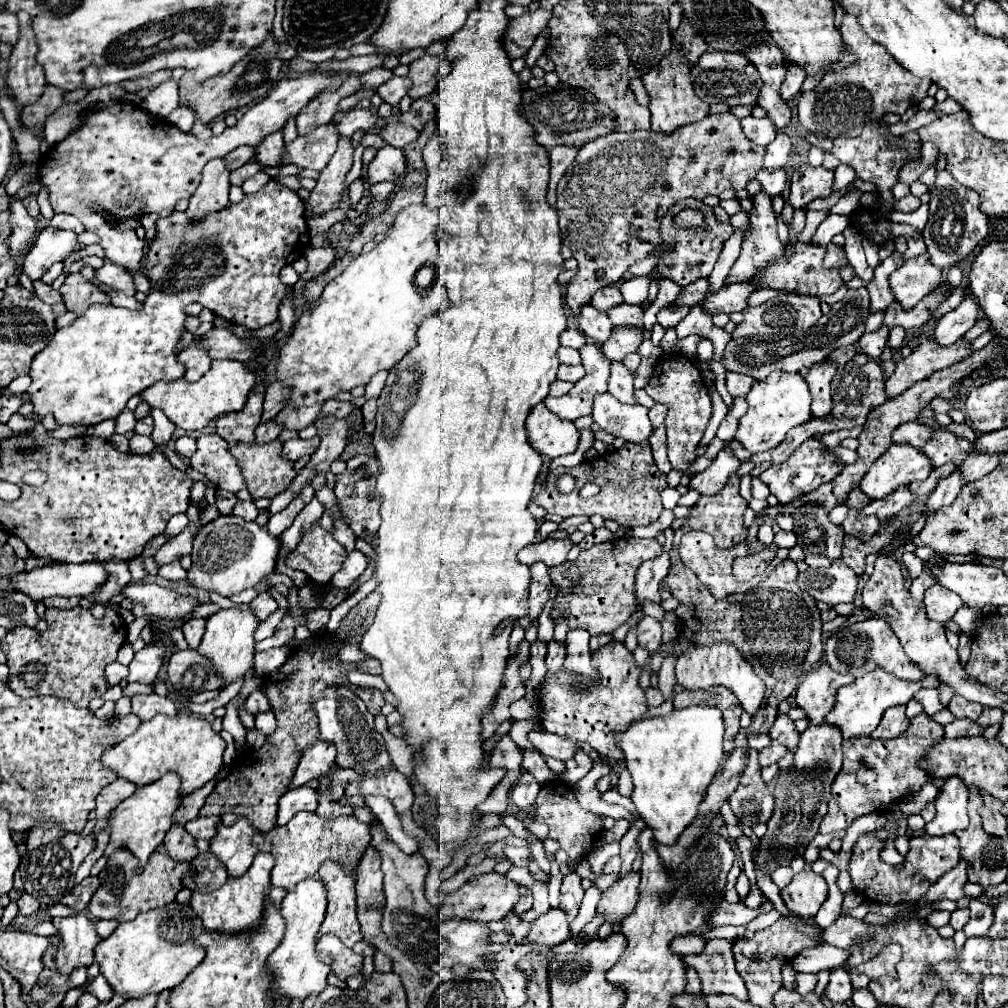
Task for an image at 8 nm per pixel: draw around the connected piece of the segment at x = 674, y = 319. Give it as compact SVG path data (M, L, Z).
M671 304L671 306L665 306L665 308L661 308L657 312L657 320L659 320L661 326L669 328L669 326L679 324L689 314L690 310L691 308L688 306L675 306L675 304Z

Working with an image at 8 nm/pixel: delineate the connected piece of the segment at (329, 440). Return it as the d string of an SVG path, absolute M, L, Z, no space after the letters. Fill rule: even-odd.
M323 416L315 422L317 428L317 436L321 438L321 444L317 448L317 452L311 456L309 464L297 472L297 476L293 478L291 486L287 492L281 492L279 496L275 496L271 500L269 506L269 514L275 514L279 510L283 510L289 500L293 500L293 496L305 486L309 484L309 480L317 474L317 472L327 472L331 462L337 460L347 444L347 420L345 418L335 418L335 416Z

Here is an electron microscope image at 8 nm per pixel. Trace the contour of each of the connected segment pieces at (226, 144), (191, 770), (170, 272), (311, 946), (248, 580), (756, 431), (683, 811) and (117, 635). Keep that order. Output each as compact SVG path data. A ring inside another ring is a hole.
M317 72L313 76L301 76L297 80L283 78L277 84L273 84L271 92L261 102L249 106L249 110L237 120L235 126L223 130L219 136L211 136L209 140L199 140L195 134L183 132L183 130L175 128L173 124L169 124L167 120L163 120L163 130L161 130L159 116L151 116L147 110L137 108L129 102L113 102L111 106L89 110L63 142L55 144L55 148L49 148L41 156L39 180L49 188L49 200L51 200L51 206L55 212L65 212L65 214L77 216L85 224L85 230L99 234L101 246L105 250L105 258L117 266L127 268L131 274L135 274L141 266L145 242L139 240L133 230L129 230L129 232L113 230L111 228L113 222L123 222L127 218L141 218L143 214L149 214L149 212L171 214L175 210L175 204L181 198L189 198L197 190L197 184L201 180L201 170L209 160L223 158L231 150L235 150L237 146L243 146L243 144L257 146L263 140L263 136L267 136L269 132L275 132L277 128L283 128L287 118L291 114L297 114L317 92L333 90L337 84L341 84L341 80L345 80L345 76L347 74L343 72L339 76L327 78ZM95 208L105 210L109 214L109 220L101 218L95 212Z
M157 714L155 718L141 722L133 736L127 736L111 750L105 750L101 762L103 766L117 772L119 778L131 780L139 786L151 784L153 780L159 780L165 772L173 770L181 776L181 792L191 794L221 770L223 750L225 740L213 730L209 720L195 714L177 714L173 718Z
M269 180L259 192L253 192L253 194L245 194L243 200L239 204L227 204L223 210L219 212L211 212L209 216L201 218L201 220L189 220L185 212L173 212L171 216L167 218L159 218L157 220L157 234L155 238L151 240L149 244L149 250L147 250L147 258L145 258L145 276L149 278L149 284L151 284L151 292L147 294L143 306L139 312L127 312L123 308L117 308L113 304L93 304L89 306L89 310L85 314L81 314L71 326L67 328L61 328L55 332L53 340L49 342L49 346L45 350L41 350L33 362L31 362L31 370L29 370L29 376L33 378L31 386L29 386L29 394L31 394L31 402L35 406L35 412L41 416L41 414L55 414L55 420L57 424L99 424L107 418L115 418L121 414L121 410L125 408L127 400L135 394L141 394L145 388L149 388L151 384L155 384L157 380L177 380L183 376L183 366L181 362L177 362L177 344L181 340L181 334L185 330L185 320L187 320L187 312L185 312L185 306L191 304L191 302L199 302L203 308L209 308L213 310L217 316L233 322L233 324L241 324L249 330L257 330L265 324L271 324L277 320L279 316L279 304L283 302L283 298L289 294L289 286L285 286L281 280L279 280L279 270L287 264L293 264L297 258L303 256L303 252L309 248L309 228L307 228L307 220L303 218L305 216L305 204L303 200L297 196L297 192L281 186L279 182L275 180Z
M309 876L303 882L297 884L293 892L285 896L281 902L281 914L287 920L285 940L277 946L277 950L269 956L269 968L273 972L273 992L277 996L289 996L305 1000L311 994L321 992L327 986L327 974L331 972L331 966L325 964L317 950L317 932L325 920L327 912L327 888L323 880L317 876Z
M233 514L219 516L207 524L195 538L193 544L193 566L189 568L189 582L203 590L215 590L221 596L231 596L235 592L247 590L273 572L277 564L281 538L267 532L267 528L257 522L247 522Z
M773 372L765 380L753 384L747 394L749 410L741 418L735 440L739 440L749 452L763 452L777 446L785 434L799 424L805 424L811 418L811 394L801 372Z
M695 704L683 710L673 710L671 714L659 718L645 718L635 720L629 724L627 730L615 734L619 748L625 754L625 768L633 776L633 794L631 800L635 804L637 814L653 828L655 840L661 844L673 844L679 834L693 822L697 816L697 806L705 798L707 786L713 782L717 772L723 768L723 718L717 706L709 704Z
M81 606L73 610L47 608L45 620L45 632L37 632L33 628L15 628L9 630L1 640L1 648L7 654L11 690L17 696L53 694L83 708L93 698L105 694L105 666L117 660L117 650L125 644L127 626L121 616L109 607L106 607L103 618L95 618Z

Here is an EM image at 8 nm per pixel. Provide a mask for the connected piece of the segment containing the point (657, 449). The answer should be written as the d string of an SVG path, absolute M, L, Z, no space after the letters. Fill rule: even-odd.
M659 426L653 436L649 438L649 444L653 448L653 458L655 458L655 464L661 472L669 472L671 470L671 464L667 460L667 438L665 438L665 426Z

